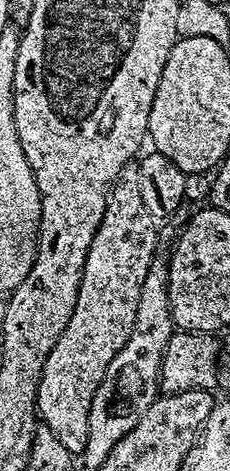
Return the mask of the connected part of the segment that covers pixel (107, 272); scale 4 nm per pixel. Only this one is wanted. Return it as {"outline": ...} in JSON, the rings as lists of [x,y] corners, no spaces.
{"outline":[[[136,163],[124,165],[116,177],[116,182],[108,190],[108,202],[86,255],[78,287],[78,299],[74,303],[70,323],[66,323],[66,331],[58,335],[58,343],[54,343],[50,355],[46,355],[46,363],[42,367],[42,375],[36,385],[36,411],[43,428],[49,429],[54,439],[58,439],[58,443],[62,443],[62,447],[66,447],[66,451],[70,451],[73,455],[84,452],[88,434],[88,412],[94,399],[94,391],[106,367],[110,367],[110,359],[114,359],[114,355],[122,351],[126,339],[130,339],[130,331],[134,327],[134,311],[138,311],[138,295],[142,291],[146,271],[157,256],[156,229],[152,226],[154,218],[142,203],[138,173],[139,167]]]}

